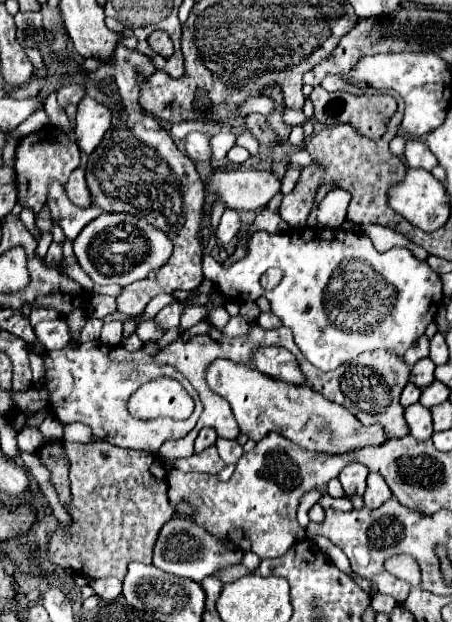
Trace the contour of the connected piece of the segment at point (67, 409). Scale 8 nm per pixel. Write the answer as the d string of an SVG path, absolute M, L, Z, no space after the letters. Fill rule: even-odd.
M71 341L67 343L67 347L59 351L47 351L43 359L47 367L45 387L51 389L49 407L63 423L81 421L89 425L99 441L107 441L123 449L137 449L137 451L147 451L151 455L157 455L161 443L169 439L185 437L195 427L203 407L191 383L175 367L163 365L155 357L157 353L147 353L145 349L127 351L123 345L111 347L101 341L89 341L89 343ZM157 377L173 377L177 381L183 381L183 387L189 391L189 395L195 401L195 411L191 413L189 419L179 421L171 417L157 417L157 419L141 421L129 415L127 401L131 393L139 389L143 383Z

